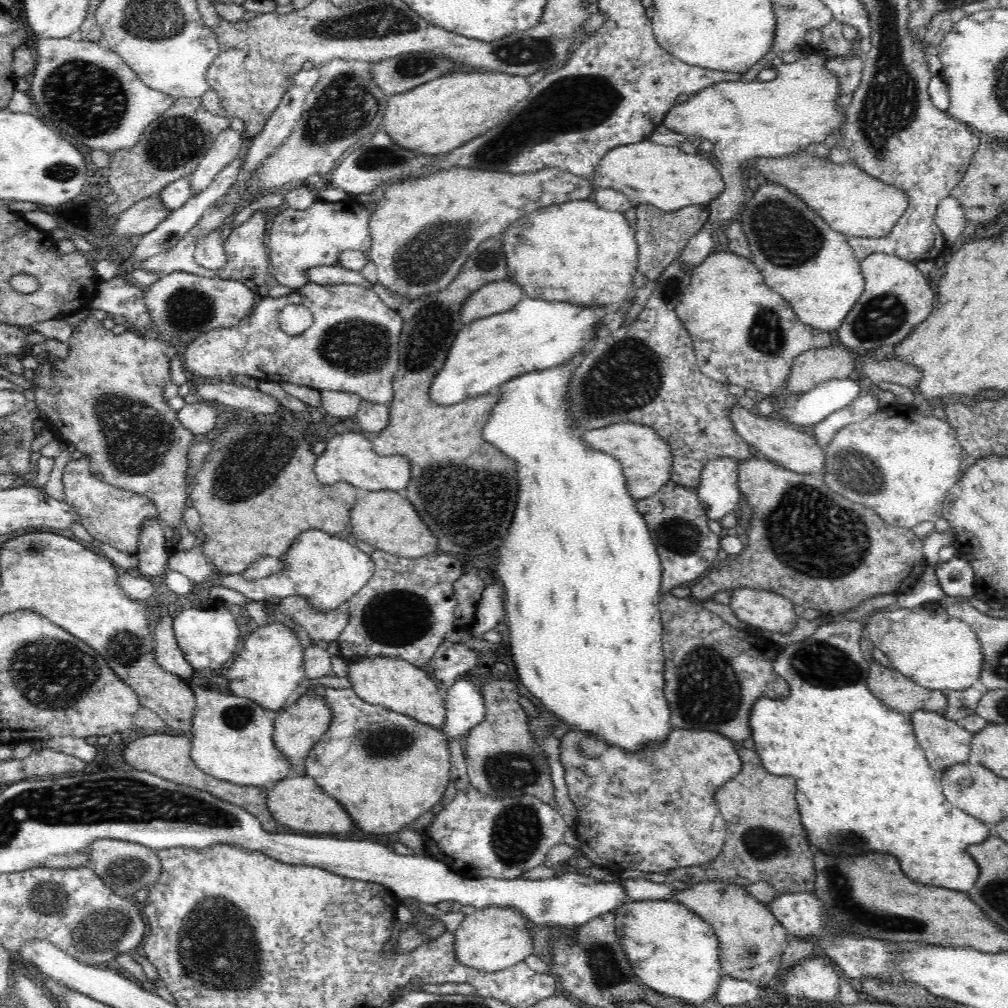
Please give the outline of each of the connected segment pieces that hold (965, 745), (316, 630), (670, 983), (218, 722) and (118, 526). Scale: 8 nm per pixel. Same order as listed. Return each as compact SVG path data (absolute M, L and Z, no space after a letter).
M915 710L911 713L912 726L918 742L924 749L930 766L935 771L944 772L954 764L969 762L973 733L962 728L957 721L930 710Z
M292 596L281 599L278 604L272 605L266 611L270 615L283 614L300 625L308 633L312 641L325 640L334 642L348 626L348 613L345 610L330 610L322 612L313 610L308 599Z
M627 900L615 910L615 917L620 944L624 952L628 954L628 960L630 960L635 975L642 983L664 996L677 998L686 1004L703 1006L707 1001L714 1001L714 994L720 984L722 972L718 937L715 936L710 923L676 900Z
M192 679L188 681L191 690L195 693L196 712L191 726L191 751L190 756L194 764L211 777L220 778L223 781L233 782L242 786L270 786L284 778L292 770L289 760L277 749L274 744L273 720L268 718L266 710L258 703L235 695L227 696L220 692L204 690Z
M88 455L68 461L63 470L62 480L65 501L79 514L82 526L93 538L109 543L120 552L136 554L141 524L148 517L160 519L157 506L150 498L100 481L90 469Z

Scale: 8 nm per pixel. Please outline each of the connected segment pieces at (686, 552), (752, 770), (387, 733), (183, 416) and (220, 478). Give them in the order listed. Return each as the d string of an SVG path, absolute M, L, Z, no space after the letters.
M670 481L656 494L636 501L636 507L646 519L661 559L661 593L670 593L674 588L689 586L715 567L721 538L708 527L709 518L701 507L694 488Z
M742 745L737 746L742 759L740 774L718 788L715 803L726 823L723 849L714 860L668 871L666 878L676 884L692 885L712 880L730 880L747 886L760 880L770 882L778 894L814 891L815 851L809 845L796 804L794 778L766 772L759 754Z
M316 686L306 690L308 697L322 697L332 711L331 726L306 756L306 772L316 784L336 798L356 826L364 832L392 834L408 828L414 819L428 810L436 811L444 797L450 776L450 750L443 727L428 726L385 706L362 701L352 688L336 690Z
M199 400L194 404L185 404L177 411L177 417L196 436L204 436L216 426L218 413L217 405Z
M248 420L248 422L230 421L223 431L212 442L212 450L206 456L206 462L202 462L202 466L194 474L195 485L190 488L189 493L192 506L201 516L201 530L205 534L202 552L217 573L242 574L248 566L256 563L256 559L282 558L294 539L306 530L324 530L326 534L331 535L344 531L349 523L350 510L358 500L356 498L358 490L348 482L320 484L314 476L317 456L310 450L308 440L298 430L290 428L288 424Z

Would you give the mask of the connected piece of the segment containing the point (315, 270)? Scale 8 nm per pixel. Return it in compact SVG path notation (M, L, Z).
M339 264L320 265L307 270L307 280L310 283L319 285L341 285L355 284L368 289L372 289L374 284L370 283L362 275L360 271L346 270Z

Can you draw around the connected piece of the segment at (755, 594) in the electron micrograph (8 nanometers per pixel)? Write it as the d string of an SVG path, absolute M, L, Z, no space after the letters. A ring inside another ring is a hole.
M736 588L729 606L746 625L775 633L791 632L799 619L790 599L764 590Z

